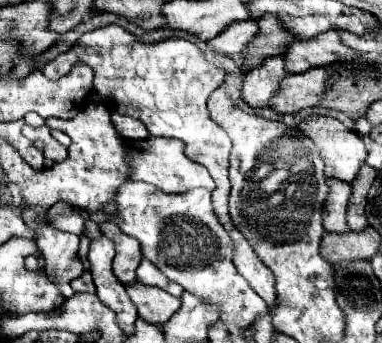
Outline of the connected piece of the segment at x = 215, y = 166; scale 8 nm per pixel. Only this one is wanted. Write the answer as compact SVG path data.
M107 25L81 35L81 39L67 53L61 53L53 61L49 61L43 67L43 73L45 77L55 79L69 73L69 69L75 63L85 63L95 71L95 79L93 79L95 91L103 97L103 103L111 111L143 121L151 135L181 139L185 143L185 155L191 161L207 167L207 171L215 181L215 189L211 191L213 209L235 245L233 263L237 271L249 281L251 289L257 291L267 305L275 305L277 295L275 295L273 273L269 267L263 265L263 261L257 257L249 241L231 223L229 209L227 209L227 199L231 189L227 177L231 141L225 129L221 129L211 119L207 109L208 98L217 89L217 85L221 85L225 79L225 69L217 67L215 63L209 63L205 59L205 53L187 39L169 37L163 39L161 43L143 43L137 35L129 33L121 25Z

